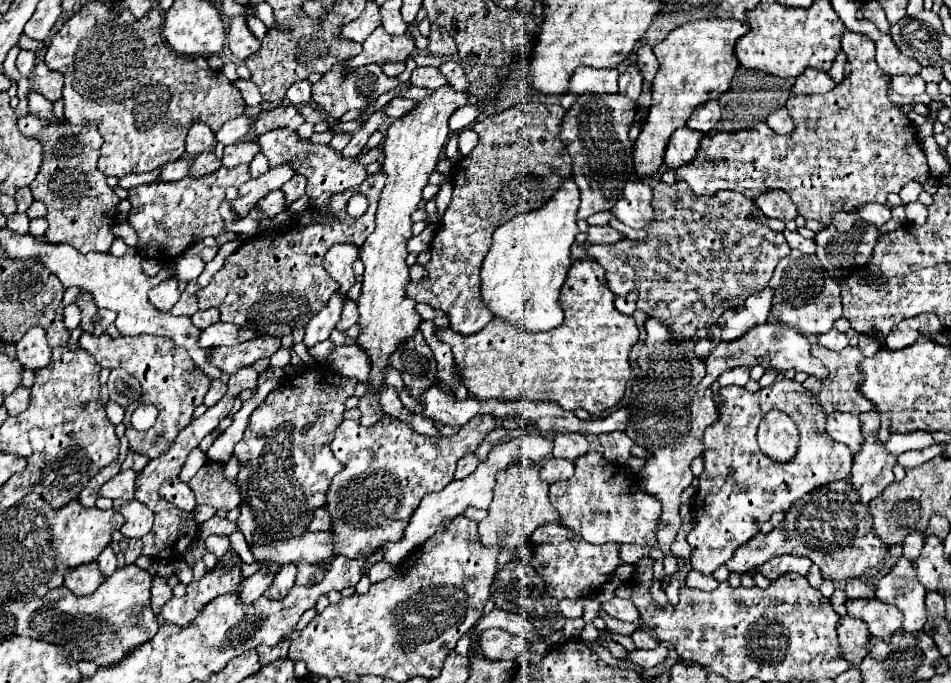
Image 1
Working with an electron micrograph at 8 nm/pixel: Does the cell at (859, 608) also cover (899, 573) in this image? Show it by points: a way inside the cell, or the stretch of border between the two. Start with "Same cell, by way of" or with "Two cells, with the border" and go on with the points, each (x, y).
Two cells, with the border (875, 597), (879, 598), (882, 602), (887, 602), (889, 605), (897, 606), (897, 609), (901, 610), (901, 613), (903, 613), (904, 615), (901, 629)

